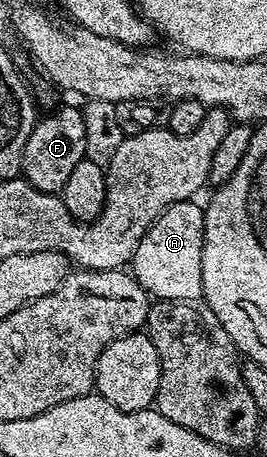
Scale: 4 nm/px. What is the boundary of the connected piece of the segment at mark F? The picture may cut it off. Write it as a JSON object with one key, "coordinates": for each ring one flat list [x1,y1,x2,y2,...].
{"coordinates":[[67,105,48,117,40,116,35,122,29,139,25,139,25,151,23,152,23,167,21,176,28,181,37,191,62,194,65,182,77,167,86,158,85,123,83,122,82,108]]}

